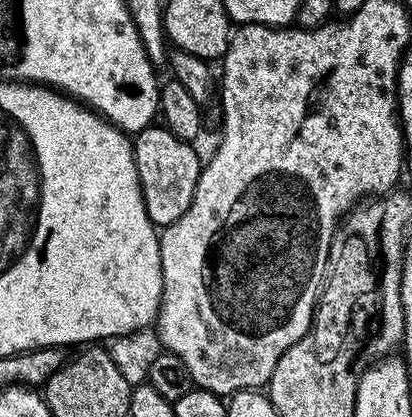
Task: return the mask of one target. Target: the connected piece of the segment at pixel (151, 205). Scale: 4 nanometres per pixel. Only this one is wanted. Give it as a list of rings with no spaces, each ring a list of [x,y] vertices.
[[[151,124],[147,129],[140,130],[132,139],[132,144],[147,216],[158,228],[175,224],[175,220],[179,220],[179,216],[183,216],[193,203],[197,181],[203,169],[202,155],[161,124]]]

